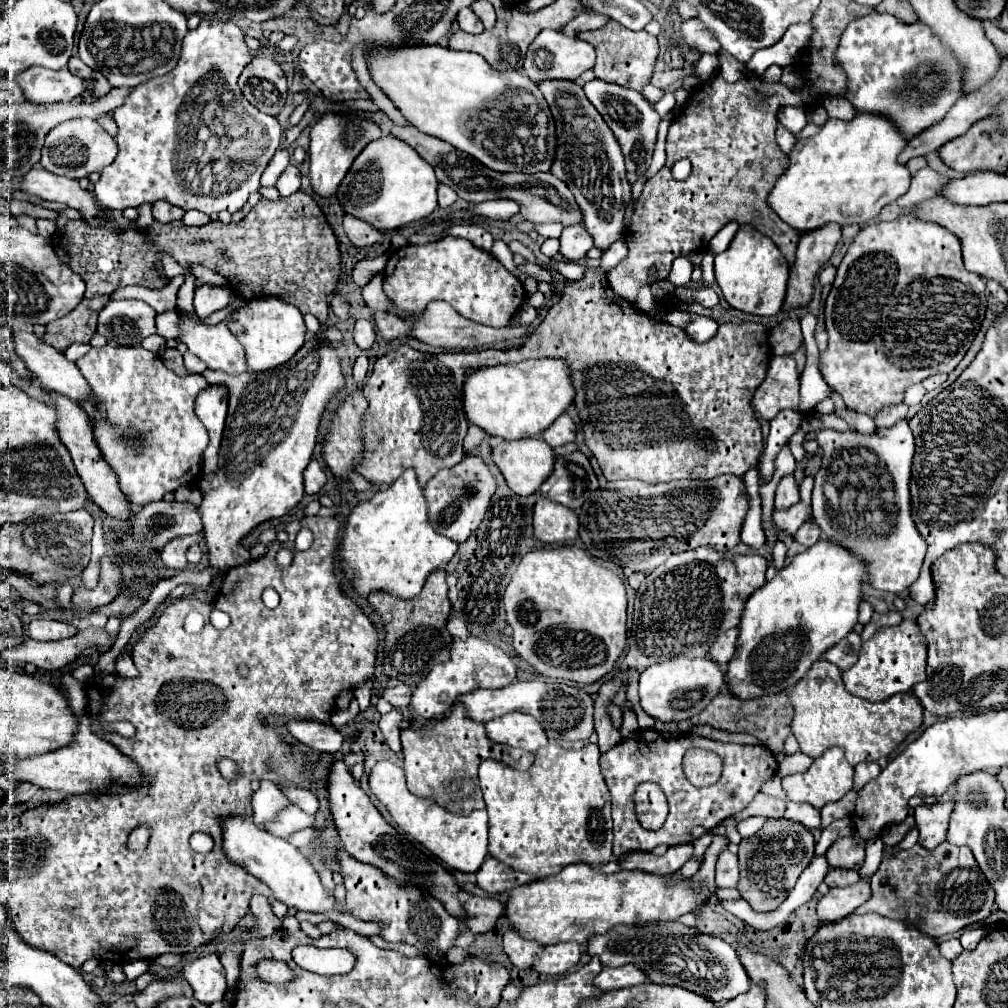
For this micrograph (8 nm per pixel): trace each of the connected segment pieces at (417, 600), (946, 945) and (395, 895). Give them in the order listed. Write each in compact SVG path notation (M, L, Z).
M442 568L434 570L428 576L422 592L410 600L402 600L384 590L374 590L368 596L368 604L374 606L374 610L384 618L386 626L386 646L382 662L384 674L408 682L410 686L416 686L428 676L428 670L432 670L432 666L448 662L452 646L452 636L446 630L450 600L448 600L446 572Z
M950 938L950 940L940 942L940 954L942 954L944 958L952 960L952 958L956 958L960 952L962 952L962 944L960 944L958 938Z
M344 850L336 854L336 860L340 862L340 872L346 884L348 910L362 920L378 922L382 928L382 938L386 942L406 942L426 954L430 950L446 954L450 948L456 946L456 938L460 934L460 922L450 914L446 914L440 902L428 898L414 886L400 886L400 882L394 882L386 878L380 870L354 860Z

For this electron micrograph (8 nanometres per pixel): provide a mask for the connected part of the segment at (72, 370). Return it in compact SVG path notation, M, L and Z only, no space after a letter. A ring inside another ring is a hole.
M14 330L14 346L16 346L16 354L24 360L28 370L40 380L40 386L54 390L54 392L60 392L60 394L66 394L68 398L72 398L76 402L84 402L84 398L88 398L88 384L84 382L80 370L76 370L76 364L66 360L62 352L44 344L34 332Z

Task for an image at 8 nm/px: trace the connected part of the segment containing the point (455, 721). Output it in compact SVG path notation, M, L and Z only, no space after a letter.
M456 702L452 712L444 718L432 718L420 722L416 728L404 728L400 732L402 754L404 754L404 772L408 780L408 790L416 796L430 796L440 802L448 812L468 814L476 808L484 808L482 792L478 786L478 766L484 758L508 756L508 766L524 770L532 766L532 752L490 742L484 732L484 724L472 720L466 714L462 702Z

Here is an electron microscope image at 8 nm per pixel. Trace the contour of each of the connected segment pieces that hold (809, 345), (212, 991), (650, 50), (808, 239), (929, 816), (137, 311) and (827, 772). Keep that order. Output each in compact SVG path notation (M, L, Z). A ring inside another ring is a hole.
M804 314L802 320L802 334L804 334L804 346L806 346L806 368L802 372L802 388L800 388L800 400L802 400L802 410L804 414L814 412L814 406L824 400L830 394L830 386L822 380L820 370L818 370L818 358L820 352L816 348L814 340L814 328L816 328L816 316Z
M208 954L204 958L198 958L182 968L182 976L194 990L194 998L212 1004L220 1000L226 992L226 978L224 968L218 960L218 954Z
M608 20L598 30L580 32L578 38L580 40L586 40L588 44L594 46L594 50L596 50L594 74L600 80L616 82L620 86L628 86L628 88L634 88L634 90L642 90L650 82L652 68L654 68L656 56L658 56L658 40L656 40L656 36L648 34L646 30L634 32L634 30L624 28L616 20Z
M826 224L822 228L808 230L800 236L796 250L796 266L790 270L784 310L798 308L810 302L814 292L812 282L822 264L828 262L828 258L832 256L840 236L842 236L840 224Z
M936 802L936 804L922 804L914 810L916 828L920 830L920 844L928 850L934 850L938 844L946 840L950 816L954 812L954 802Z
M142 300L108 302L98 318L98 334L106 336L110 344L136 346L146 336L156 334L156 312Z
M828 748L820 758L812 762L812 766L804 774L794 774L782 778L782 788L794 802L808 802L816 808L822 808L828 802L840 800L848 790L852 790L854 768L846 762L842 748Z

